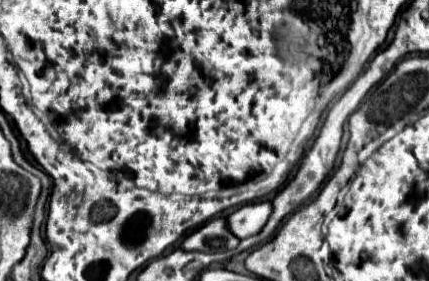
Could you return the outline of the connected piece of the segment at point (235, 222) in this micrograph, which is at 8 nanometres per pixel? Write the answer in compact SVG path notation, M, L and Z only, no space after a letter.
M257 201L257 203L247 203L241 209L237 209L233 215L227 217L227 223L233 235L237 235L239 239L245 239L259 233L265 227L269 217L271 217L271 203Z

